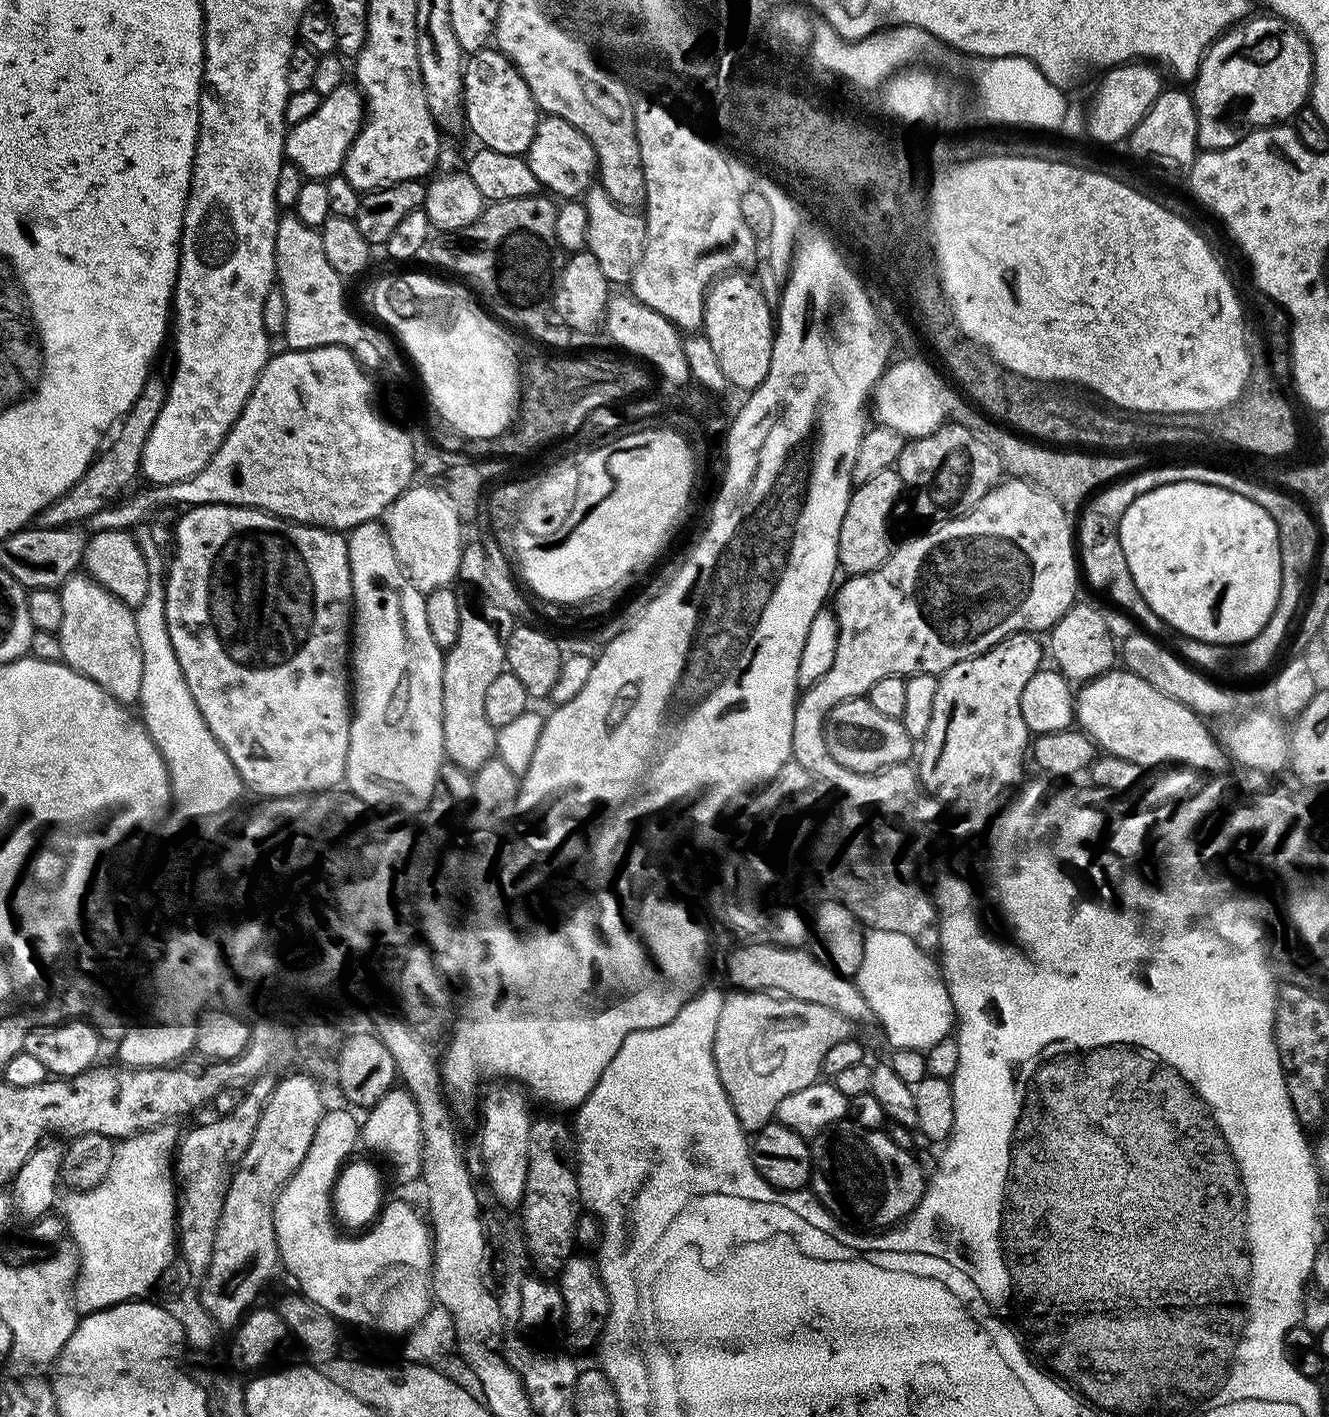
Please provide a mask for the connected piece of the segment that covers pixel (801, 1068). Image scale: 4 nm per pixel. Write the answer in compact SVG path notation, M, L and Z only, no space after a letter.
M747 990L736 992L733 996L732 993L725 995L722 1014L718 1014L718 1022L714 1030L712 1053L718 1070L718 1078L730 1098L730 1106L738 1118L738 1122L744 1127L745 1133L755 1134L759 1132L775 1117L778 1106L784 1098L790 1098L790 1094L794 1094L798 1090L806 1090L806 1086L817 1083L822 1076L826 1050L830 1050L830 1046L835 1046L838 1042L849 1039L853 1035L852 1028L854 1028L853 1021L842 1018L842 1014L837 1014L837 1012L830 1010L827 1006L818 1006L814 1002L802 1002L793 996L782 996L774 992L750 992Z

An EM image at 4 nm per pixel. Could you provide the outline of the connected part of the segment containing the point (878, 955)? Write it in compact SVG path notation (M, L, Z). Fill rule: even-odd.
M897 932L879 933L876 940L876 949L871 949L870 956L865 957L864 965L856 973L854 979L862 990L875 1020L880 1022L884 1036L896 1048L905 1048L908 1052L927 1053L928 1049L938 1046L938 1042L949 1039L953 1035L956 1024L956 1007L948 993L948 981L944 979L941 969L931 960L929 953L915 944L906 934Z

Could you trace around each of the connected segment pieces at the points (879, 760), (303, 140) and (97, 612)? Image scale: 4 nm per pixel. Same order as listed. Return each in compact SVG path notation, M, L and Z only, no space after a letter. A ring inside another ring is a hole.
M863 696L838 702L838 706L830 710L825 719L824 736L835 762L841 763L846 770L880 772L883 768L911 761L914 756L914 739L903 723L894 718L886 718L886 714L870 706L868 699Z
M345 82L338 86L330 95L323 97L314 114L310 118L302 118L302 122L291 125L284 133L284 158L287 163L295 164L305 177L313 180L327 181L329 176L337 175L344 167L344 159L354 142L354 138L360 132L360 126L364 123L366 115L366 101L359 89L351 83Z
M87 574L71 576L58 591L62 600L62 626L58 635L63 663L98 682L106 694L121 704L135 705L142 690L142 646L138 642L135 611Z

